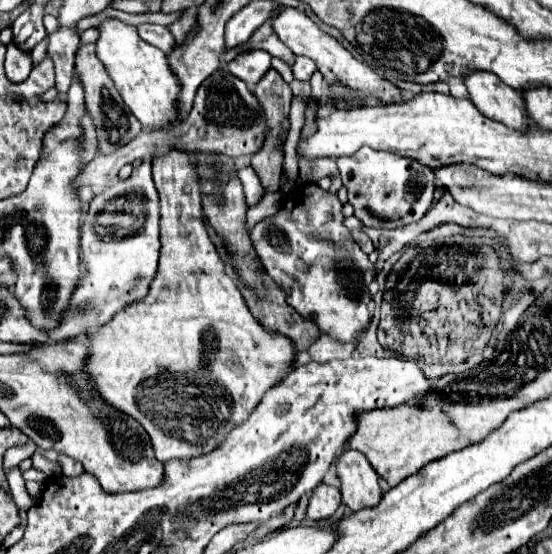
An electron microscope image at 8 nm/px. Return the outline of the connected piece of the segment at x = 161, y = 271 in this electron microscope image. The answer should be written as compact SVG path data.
M169 150L167 154L153 158L153 180L155 180L155 188L159 192L159 208L161 208L159 210L159 214L161 214L161 256L159 256L157 274L155 274L155 278L149 286L149 292L143 300L123 308L97 334L89 336L91 356L87 360L87 372L91 374L91 380L97 384L101 396L111 406L115 406L121 412L133 416L147 430L157 460L167 462L167 460L173 460L173 458L193 458L193 456L205 454L205 446L211 442L211 438L213 438L211 448L217 448L217 444L221 444L221 440L225 440L225 436L233 430L233 426L241 424L241 420L247 420L249 412L253 412L253 408L257 406L257 400L261 400L263 392L267 392L273 384L283 380L285 374L289 374L291 360L293 360L295 352L293 352L293 346L289 344L289 340L285 340L285 336L273 336L261 324L257 324L257 320L253 320L249 308L245 308L245 300L243 300L239 288L225 274L223 260L219 258L219 254L217 254L215 246L211 244L209 234L205 230L205 218L203 218L203 208L201 208L201 192L199 192L199 184L197 184L193 166L189 162L189 156L181 150Z

